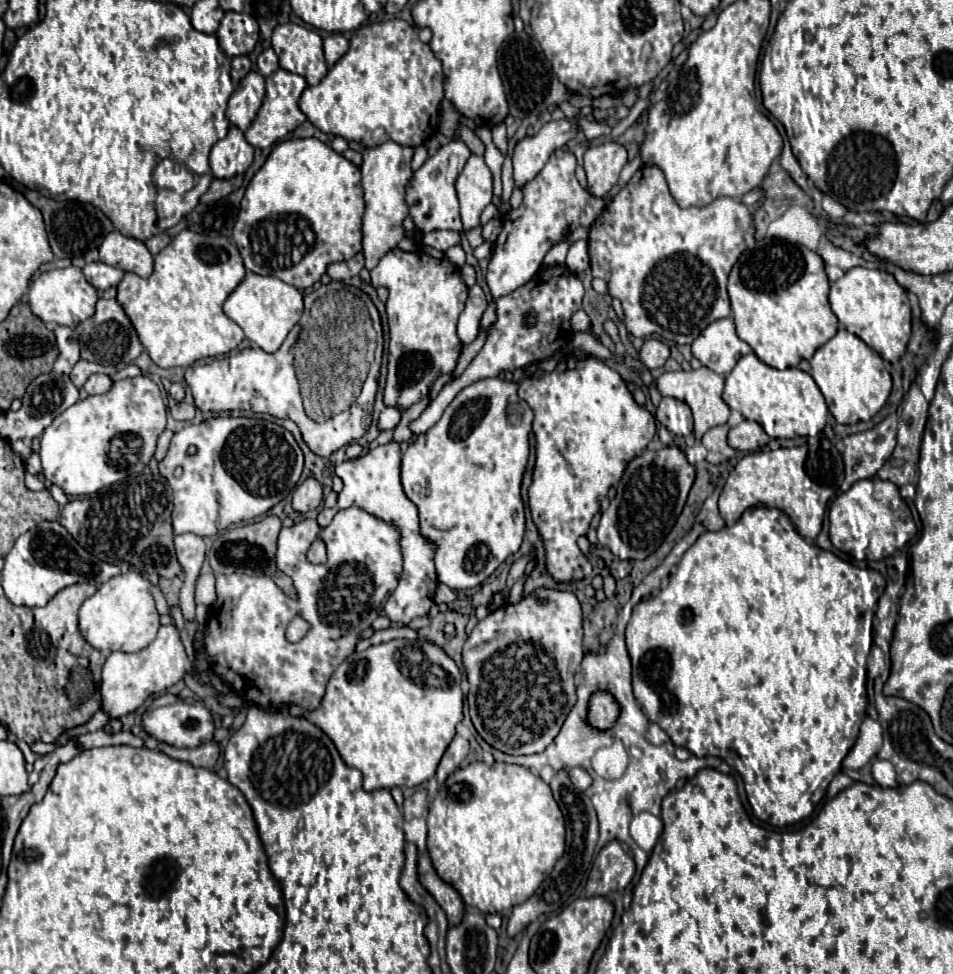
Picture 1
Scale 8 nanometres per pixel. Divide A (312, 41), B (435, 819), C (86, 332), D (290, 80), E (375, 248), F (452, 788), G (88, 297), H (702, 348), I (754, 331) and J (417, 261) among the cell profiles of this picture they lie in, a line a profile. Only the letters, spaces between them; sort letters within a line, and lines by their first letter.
A
B F
C
D
E
G
H
I
J

